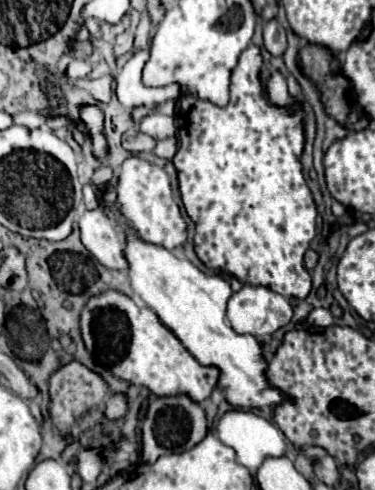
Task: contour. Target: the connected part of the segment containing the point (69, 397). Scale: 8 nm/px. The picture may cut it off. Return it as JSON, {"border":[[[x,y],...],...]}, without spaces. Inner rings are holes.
{"border":[[[74,361],[52,375],[50,399],[54,423],[62,433],[66,433],[66,427],[72,427],[76,417],[106,399],[106,383],[102,383],[100,375]]]}

